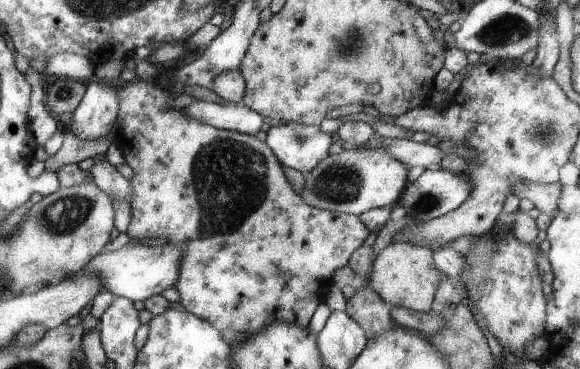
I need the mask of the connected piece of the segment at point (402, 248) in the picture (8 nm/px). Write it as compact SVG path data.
M392 242L374 260L368 287L390 306L427 312L435 306L438 284L445 275L437 268L430 248L406 242Z

